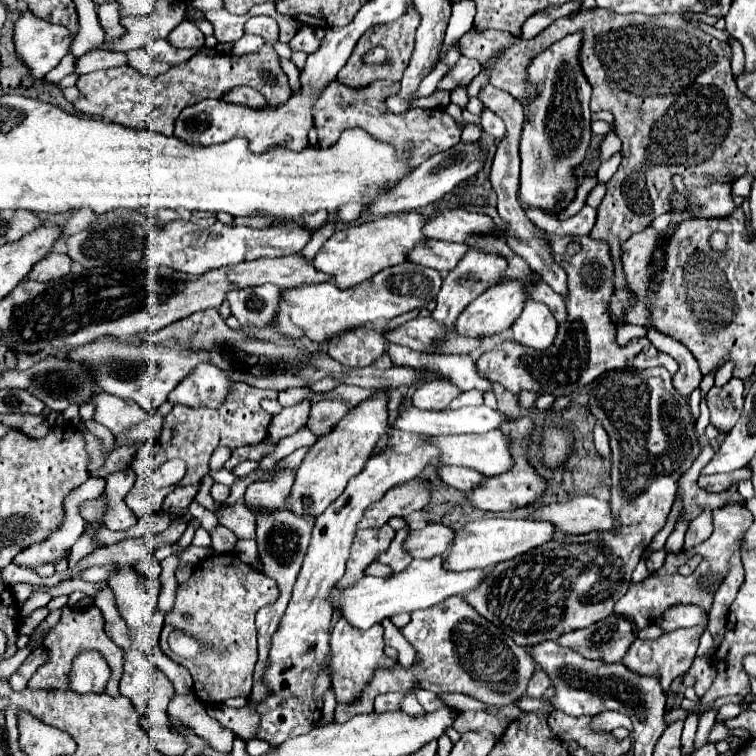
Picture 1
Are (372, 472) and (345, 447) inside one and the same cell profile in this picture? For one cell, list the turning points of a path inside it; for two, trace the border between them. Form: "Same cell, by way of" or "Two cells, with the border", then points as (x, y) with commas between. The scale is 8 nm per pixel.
Two cells, with the border (328, 506), (331, 506), (332, 502), (335, 502), (336, 498), (342, 495), (348, 482), (362, 471), (366, 462), (379, 448)

